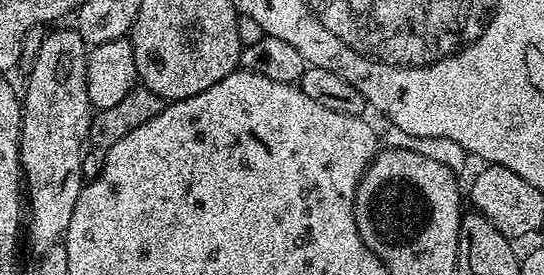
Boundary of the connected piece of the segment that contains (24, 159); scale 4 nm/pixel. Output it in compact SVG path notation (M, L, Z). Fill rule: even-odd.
M71 26L59 28L38 41L33 53L35 61L31 64L31 73L27 76L27 93L21 96L23 105L23 125L19 135L19 162L21 176L25 181L25 200L31 203L31 221L26 221L25 232L31 235L31 248L35 254L49 250L49 246L64 239L69 218L73 218L73 206L81 194L85 177L83 161L85 159L85 141L91 130L93 109L89 102L89 90L85 86L87 53L89 46L81 34Z

